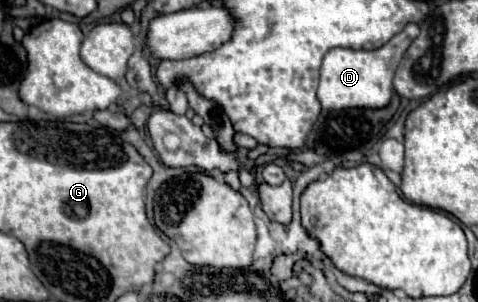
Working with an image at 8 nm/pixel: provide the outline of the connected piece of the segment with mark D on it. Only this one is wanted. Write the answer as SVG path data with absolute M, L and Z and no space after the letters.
M407 24L395 38L375 50L351 50L351 48L331 48L321 64L321 82L317 98L325 110L343 108L385 108L393 94L393 74L413 38L419 34L417 24Z

